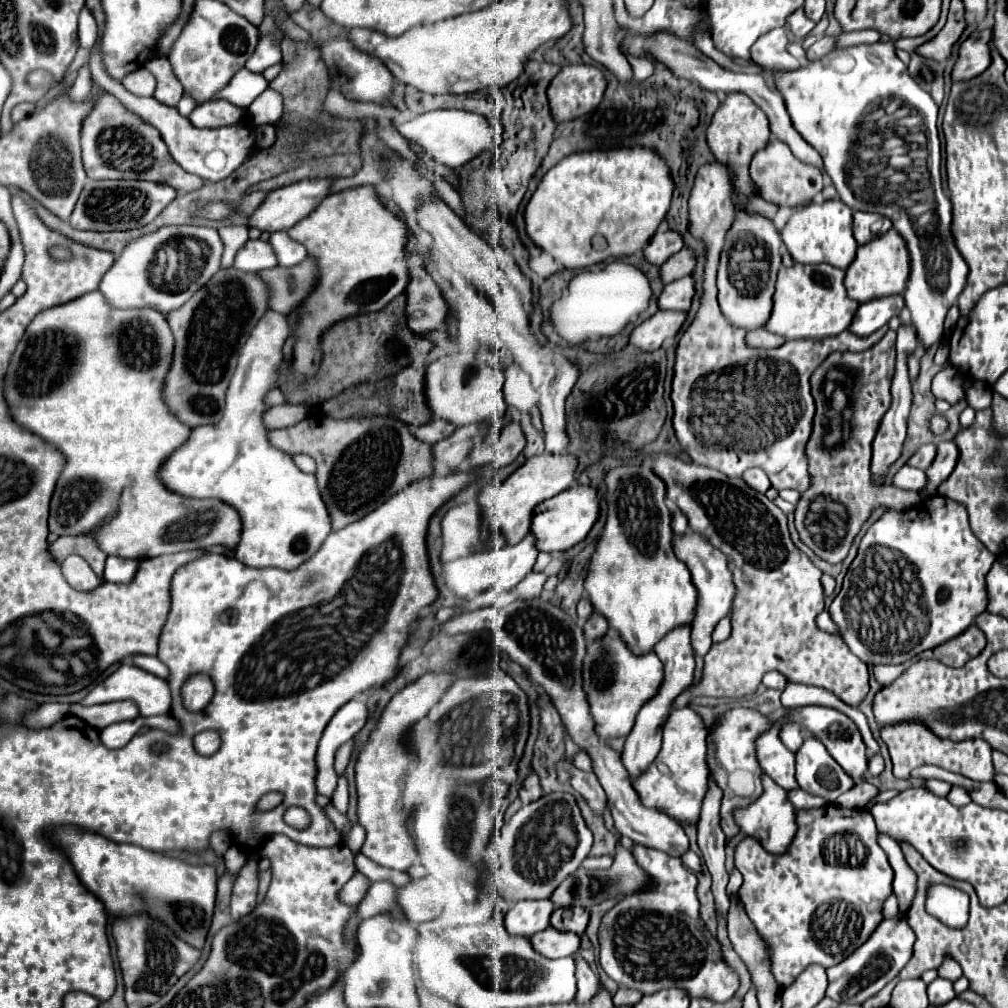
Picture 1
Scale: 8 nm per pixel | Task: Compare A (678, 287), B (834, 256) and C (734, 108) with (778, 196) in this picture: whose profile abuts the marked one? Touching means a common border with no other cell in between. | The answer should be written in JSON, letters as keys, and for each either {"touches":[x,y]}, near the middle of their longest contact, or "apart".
{"A":"apart","B":{"touches":[806,202]},"C":{"touches":[750,160]}}

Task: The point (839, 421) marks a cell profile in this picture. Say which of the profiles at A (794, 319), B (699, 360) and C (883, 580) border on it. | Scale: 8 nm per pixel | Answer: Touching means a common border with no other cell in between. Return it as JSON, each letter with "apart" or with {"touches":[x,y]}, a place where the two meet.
{"A":"apart","B":{"touches":[815,403]},"C":{"touches":[904,510]}}

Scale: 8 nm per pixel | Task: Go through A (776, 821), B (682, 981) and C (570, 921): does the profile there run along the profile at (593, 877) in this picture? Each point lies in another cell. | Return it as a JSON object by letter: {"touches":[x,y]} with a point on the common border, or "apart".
{"A":"apart","B":{"touches":[642,871]},"C":{"touches":[572,907]}}

